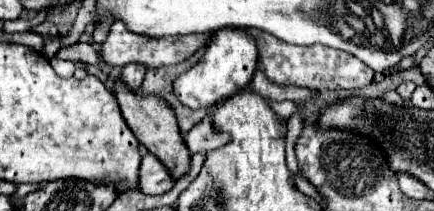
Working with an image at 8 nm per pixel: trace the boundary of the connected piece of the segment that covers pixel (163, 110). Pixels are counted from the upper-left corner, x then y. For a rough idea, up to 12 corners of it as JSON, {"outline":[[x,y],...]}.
{"outline":[[116,81],[116,99],[136,139],[178,181],[190,151],[160,97]]}

